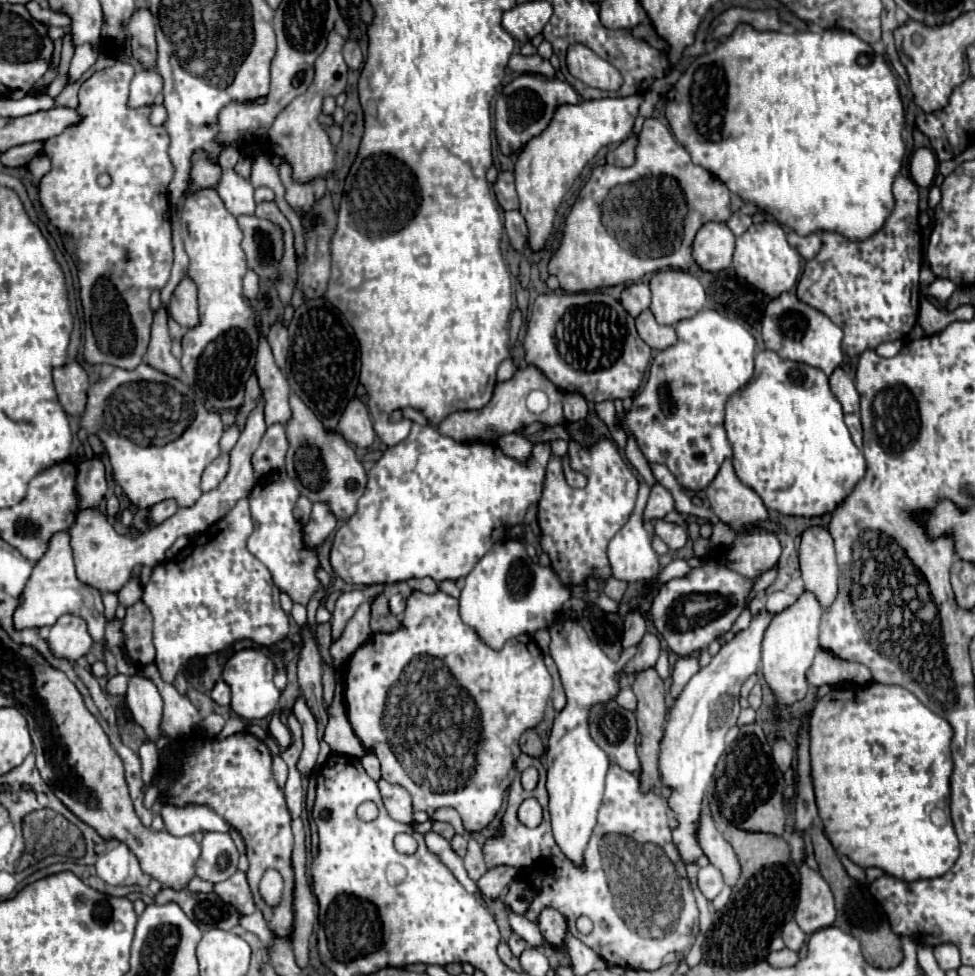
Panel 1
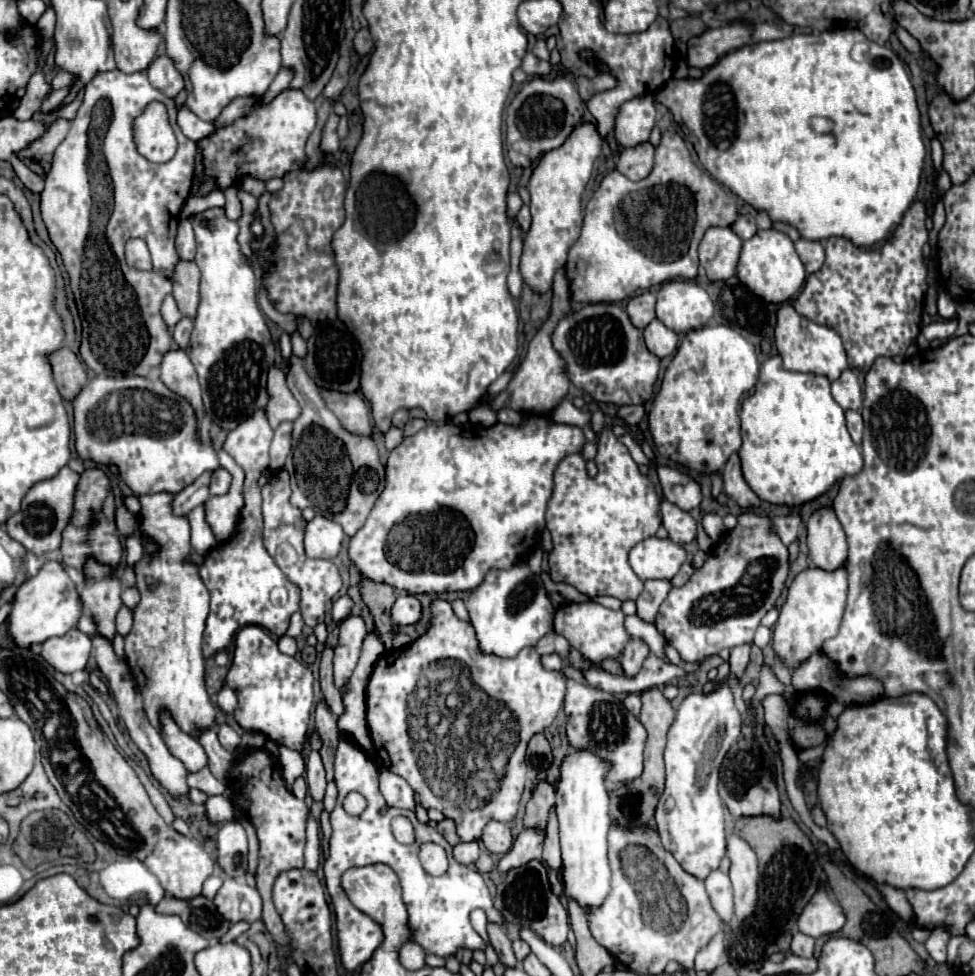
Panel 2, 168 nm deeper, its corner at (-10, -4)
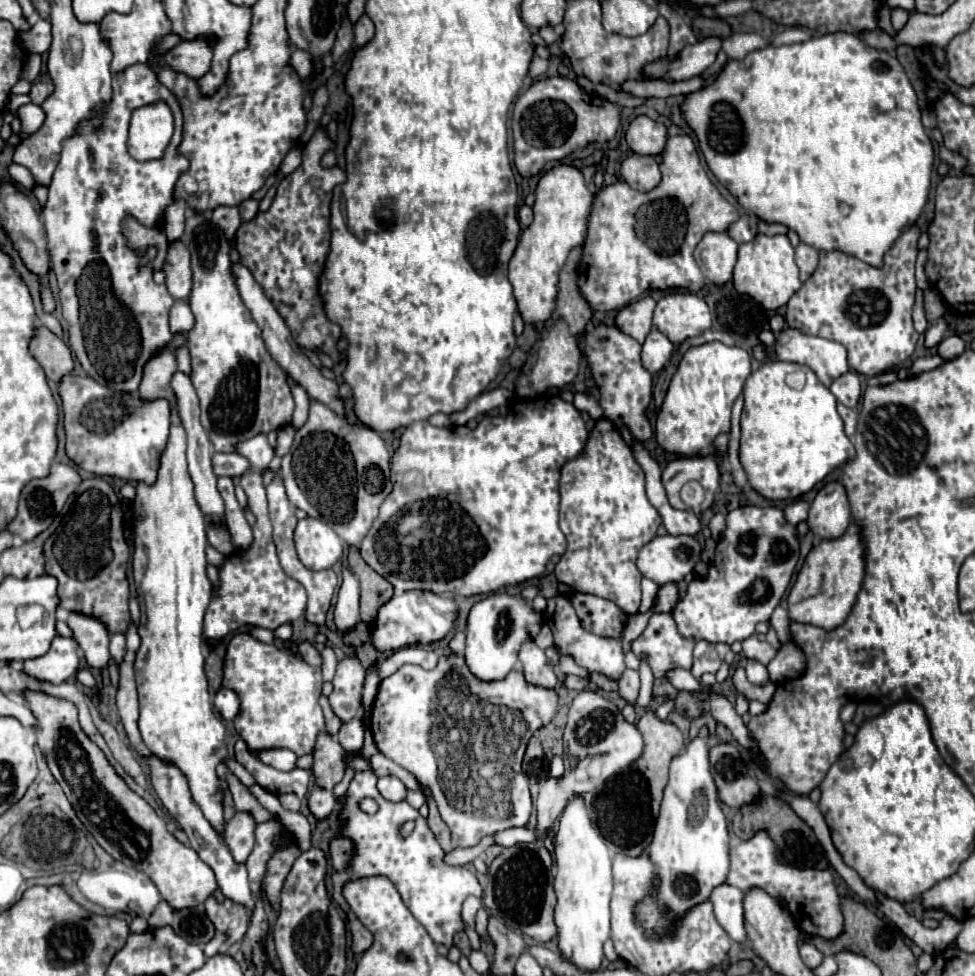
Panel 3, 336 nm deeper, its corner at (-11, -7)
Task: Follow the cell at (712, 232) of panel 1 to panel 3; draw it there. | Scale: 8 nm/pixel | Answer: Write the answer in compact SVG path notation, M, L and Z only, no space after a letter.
M707 232L697 244L695 256L703 276L713 284L725 284L733 278L739 244L727 232Z

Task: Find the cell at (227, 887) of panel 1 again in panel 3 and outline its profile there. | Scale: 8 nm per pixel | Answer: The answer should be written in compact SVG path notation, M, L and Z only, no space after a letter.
M209 896L205 900L205 912L209 920L213 920L215 928L229 936L229 944L241 940L249 928L249 910L229 898L217 902L213 896Z

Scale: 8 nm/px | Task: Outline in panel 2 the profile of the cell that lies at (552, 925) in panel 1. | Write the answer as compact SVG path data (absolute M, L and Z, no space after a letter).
M530 861L528 865L524 865L524 869L512 869L512 873L506 873L496 885L494 909L504 917L504 921L516 927L530 927L548 945L560 947L566 941L570 919L564 905L550 889L548 867L542 861Z

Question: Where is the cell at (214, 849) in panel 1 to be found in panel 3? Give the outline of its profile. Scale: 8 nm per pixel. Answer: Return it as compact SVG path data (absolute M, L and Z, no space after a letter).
M237 812L223 830L223 840L229 846L233 860L243 864L251 850L253 850L253 830L255 830L255 820L247 812Z

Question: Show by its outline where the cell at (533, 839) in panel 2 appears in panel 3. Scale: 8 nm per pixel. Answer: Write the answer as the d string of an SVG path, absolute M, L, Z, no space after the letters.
M581 690L569 708L569 720L565 728L563 738L563 760L565 760L565 776L561 780L547 778L541 784L539 796L537 796L537 824L535 828L543 834L553 830L559 814L565 808L565 800L573 792L593 792L601 788L611 776L623 772L629 768L641 754L643 754L643 736L635 724L629 724L621 710L603 698L595 690Z

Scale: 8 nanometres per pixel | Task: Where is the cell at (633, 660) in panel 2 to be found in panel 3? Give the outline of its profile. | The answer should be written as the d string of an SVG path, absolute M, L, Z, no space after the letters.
M625 670L619 678L619 694L629 702L635 704L639 696L639 672L637 670Z

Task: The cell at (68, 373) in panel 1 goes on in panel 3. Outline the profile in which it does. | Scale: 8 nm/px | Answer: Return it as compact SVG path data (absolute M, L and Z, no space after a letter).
M37 328L37 334L29 348L33 358L43 366L47 378L55 384L61 384L61 380L73 372L75 362L69 346L47 328Z

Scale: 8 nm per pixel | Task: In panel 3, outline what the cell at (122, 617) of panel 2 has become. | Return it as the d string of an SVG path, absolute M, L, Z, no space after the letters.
M115 632L115 634L111 636L109 652L111 652L111 656L115 658L115 662L121 662L121 660L123 660L123 654L125 654L125 636L123 636L121 632Z

